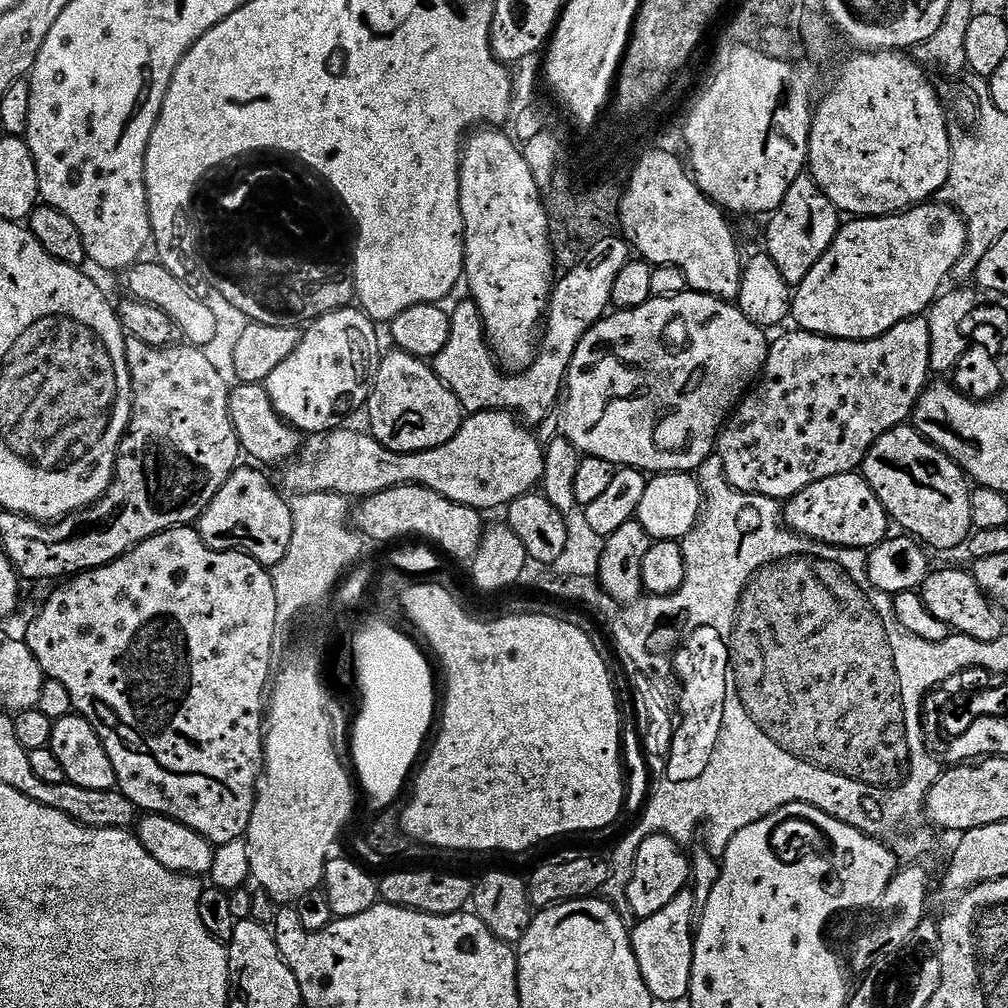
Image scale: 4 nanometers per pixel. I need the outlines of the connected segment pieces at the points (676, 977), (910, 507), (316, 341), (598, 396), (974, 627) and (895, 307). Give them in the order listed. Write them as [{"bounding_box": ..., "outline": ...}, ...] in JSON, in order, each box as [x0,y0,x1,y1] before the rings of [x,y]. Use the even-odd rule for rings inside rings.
[{"bounding_box":[631,890,697,1004],"outline":[[[685,890],[679,892],[674,899],[666,902],[658,914],[650,914],[643,917],[631,929],[632,949],[634,958],[638,958],[638,966],[642,970],[642,978],[650,990],[653,1001],[664,1004],[672,1004],[675,1000],[688,1000],[688,987],[692,977],[692,946],[694,943],[694,921],[697,919],[694,914],[694,898],[691,891]]]},{"bounding_box":[862,423,973,552],"outline":[[[902,423],[879,436],[866,454],[862,475],[874,494],[878,494],[889,517],[929,549],[948,552],[959,544],[961,547],[973,531],[968,477],[911,423]]]},{"bounding_box":[266,307,382,434],"outline":[[[359,307],[339,308],[336,312],[317,316],[308,326],[308,332],[306,328],[294,354],[290,354],[290,358],[286,358],[286,362],[268,376],[266,387],[274,410],[286,424],[292,425],[301,434],[323,434],[339,429],[347,416],[354,415],[359,408],[361,411],[367,405],[382,351],[380,340],[376,337],[377,325]]]},{"bounding_box":[560,291,770,474],"outline":[[[686,291],[674,298],[653,298],[637,308],[625,308],[613,311],[598,321],[582,338],[578,350],[568,367],[566,381],[566,399],[560,412],[560,428],[563,439],[569,440],[584,456],[602,458],[614,466],[638,468],[645,474],[661,472],[695,473],[709,463],[711,454],[718,444],[718,437],[738,401],[753,387],[754,381],[763,373],[764,364],[768,361],[770,340],[765,329],[756,327],[750,318],[741,314],[735,303],[719,300],[717,296],[703,296],[701,292]]]},{"bounding_box":[918,568,1005,640],"outline":[[[944,568],[941,572],[929,571],[918,591],[926,610],[934,614],[938,622],[946,622],[949,629],[975,640],[997,640],[999,636],[1005,635],[1005,609],[993,605],[976,585],[969,571],[964,569],[963,572],[960,568]]]},{"bounding_box":[790,202,968,340],"outline":[[[925,202],[915,208],[909,208],[907,212],[898,212],[894,216],[869,216],[867,218],[849,219],[836,233],[834,242],[826,250],[826,254],[822,254],[822,258],[818,258],[818,262],[812,267],[810,274],[806,274],[802,283],[795,285],[790,313],[791,319],[793,321],[796,319],[795,327],[799,331],[813,332],[815,336],[830,336],[834,340],[873,340],[878,338],[894,326],[898,326],[898,322],[906,322],[915,316],[924,316],[928,312],[933,301],[940,296],[942,289],[945,287],[944,279],[947,281],[951,277],[958,258],[964,253],[967,241],[968,227],[965,226],[964,219],[943,202]]]}]

